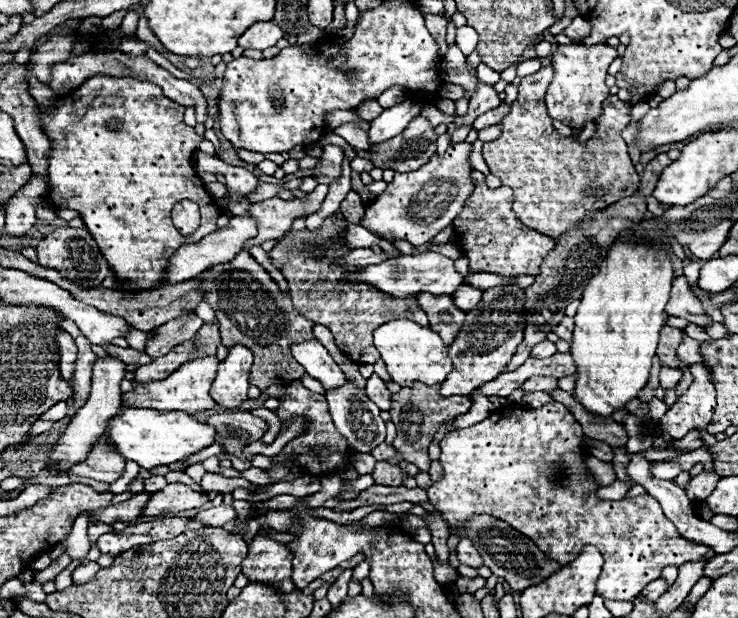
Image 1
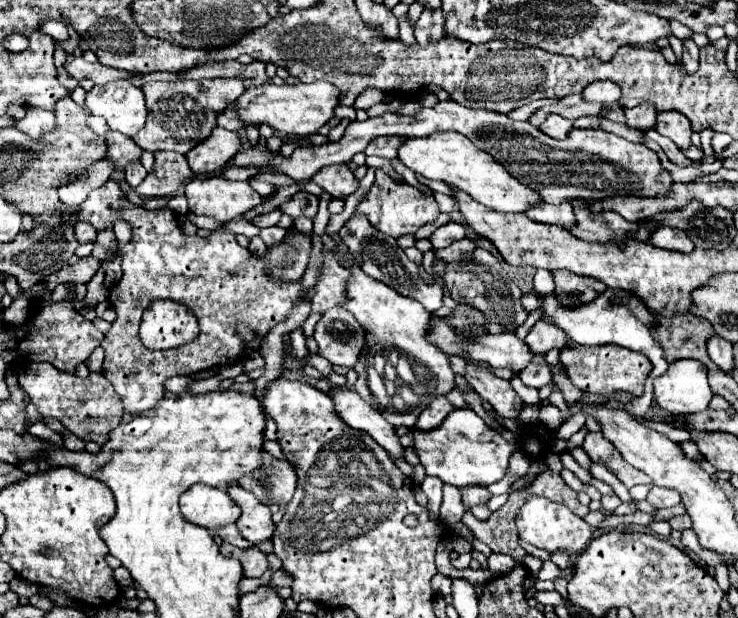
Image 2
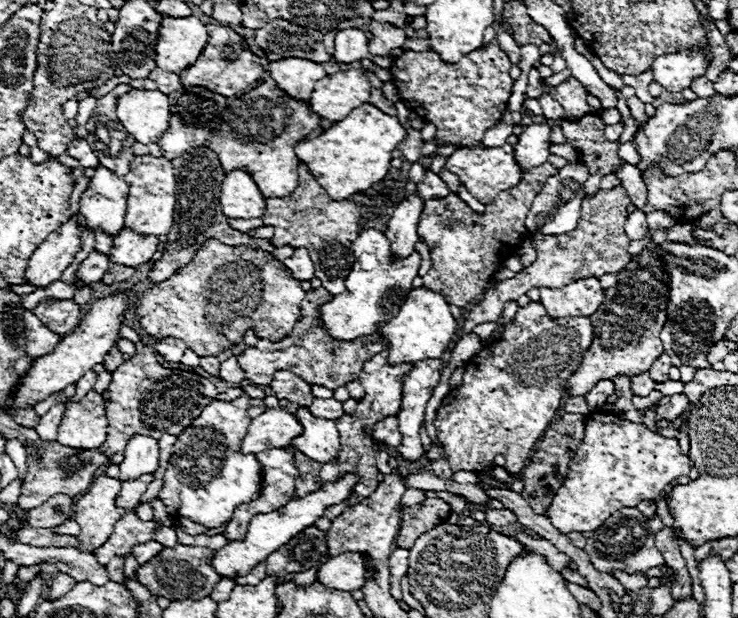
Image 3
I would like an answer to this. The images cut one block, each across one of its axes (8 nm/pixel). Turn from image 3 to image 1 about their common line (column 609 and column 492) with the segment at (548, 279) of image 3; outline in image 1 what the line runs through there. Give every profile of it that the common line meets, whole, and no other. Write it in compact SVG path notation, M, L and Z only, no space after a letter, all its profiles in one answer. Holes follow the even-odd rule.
M472 170L470 178L474 182L474 190L468 196L460 216L456 216L456 220L452 222L460 254L470 262L468 272L492 272L500 276L536 276L540 272L544 256L554 248L556 242L540 232L534 232L516 218L516 214L512 212L510 188L500 186L496 190L490 190L484 184L484 174L478 170Z

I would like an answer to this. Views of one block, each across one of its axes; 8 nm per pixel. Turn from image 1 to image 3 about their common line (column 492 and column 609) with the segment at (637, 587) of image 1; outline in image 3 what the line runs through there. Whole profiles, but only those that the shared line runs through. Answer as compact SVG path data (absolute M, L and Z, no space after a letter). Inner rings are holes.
M590 412L586 418L586 434L580 448L574 452L570 460L570 474L556 492L550 508L548 518L550 522L562 532L592 532L604 524L608 516L612 516L620 508L634 508L642 500L654 500L664 492L664 488L678 476L688 476L692 462L686 454L682 454L680 444L676 438L664 438L658 432L652 432L644 424L634 424L622 420L610 412Z

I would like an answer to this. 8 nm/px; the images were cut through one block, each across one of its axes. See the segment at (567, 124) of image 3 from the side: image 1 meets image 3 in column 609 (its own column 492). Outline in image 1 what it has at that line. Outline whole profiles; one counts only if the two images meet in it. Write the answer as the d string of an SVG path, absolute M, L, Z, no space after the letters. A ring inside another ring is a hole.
M546 66L536 74L522 78L518 98L500 122L500 138L484 142L482 156L490 168L490 174L498 176L502 186L512 188L514 214L528 228L558 240L588 212L598 212L616 200L634 196L640 186L640 176L634 170L626 142L620 136L630 122L632 106L620 100L616 94L610 94L604 102L604 114L596 122L596 134L588 144L578 144L576 138L560 136L552 128L552 118L548 116L544 104L544 94L552 82L552 76L554 70Z

